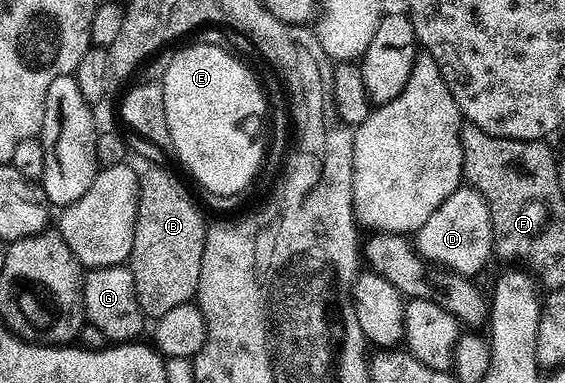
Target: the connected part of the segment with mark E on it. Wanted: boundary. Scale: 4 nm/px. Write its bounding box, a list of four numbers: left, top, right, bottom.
[159,42,266,195]

